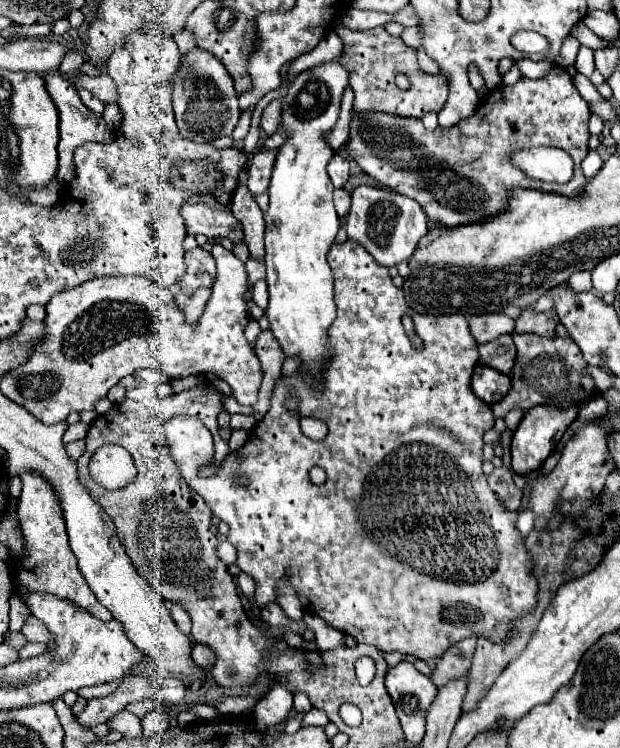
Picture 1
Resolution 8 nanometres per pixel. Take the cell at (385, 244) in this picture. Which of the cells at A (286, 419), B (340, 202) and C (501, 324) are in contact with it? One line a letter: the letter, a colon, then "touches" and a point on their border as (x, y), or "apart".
A: touches (368, 252)
B: touches (349, 207)
C: apart

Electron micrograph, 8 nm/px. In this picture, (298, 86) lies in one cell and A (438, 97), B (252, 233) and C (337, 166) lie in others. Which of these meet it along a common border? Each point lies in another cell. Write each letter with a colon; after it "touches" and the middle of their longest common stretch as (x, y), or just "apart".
A: touches (347, 69)
B: touches (263, 235)
C: touches (327, 171)

